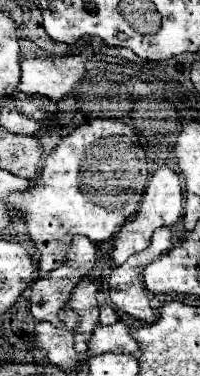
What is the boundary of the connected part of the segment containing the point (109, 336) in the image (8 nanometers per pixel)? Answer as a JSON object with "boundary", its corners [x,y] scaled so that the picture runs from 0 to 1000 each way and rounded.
{"boundary":[[[585,854],[545,870],[475,864],[445,902],[435,944],[505,944],[505,939],[625,939],[695,949],[685,912],[645,896],[645,870],[615,854]]]}

